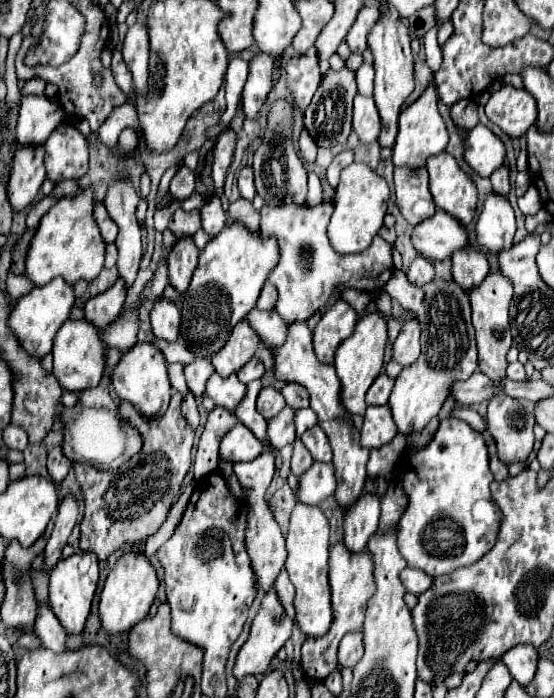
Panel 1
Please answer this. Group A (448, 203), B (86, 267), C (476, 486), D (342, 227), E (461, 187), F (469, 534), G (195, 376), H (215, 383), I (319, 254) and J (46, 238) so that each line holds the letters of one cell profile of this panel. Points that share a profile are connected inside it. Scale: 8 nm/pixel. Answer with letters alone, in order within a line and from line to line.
A E
B J
C F
D
G
H
I

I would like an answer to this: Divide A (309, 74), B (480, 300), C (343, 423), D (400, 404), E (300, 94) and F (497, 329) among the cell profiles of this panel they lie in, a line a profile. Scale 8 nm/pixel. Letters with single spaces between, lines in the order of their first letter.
A E
B F
C
D

